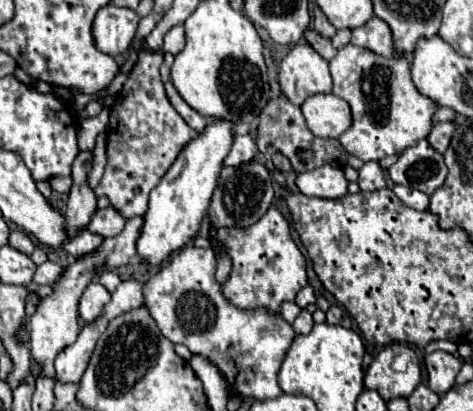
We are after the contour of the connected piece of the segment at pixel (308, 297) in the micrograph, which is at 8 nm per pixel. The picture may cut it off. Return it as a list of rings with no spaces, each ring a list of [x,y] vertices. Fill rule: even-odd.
[[[311,285],[303,287],[303,289],[299,291],[299,295],[297,295],[295,303],[297,303],[301,309],[303,309],[303,307],[307,307],[309,303],[315,303],[315,293],[313,293],[313,287],[311,287]]]

